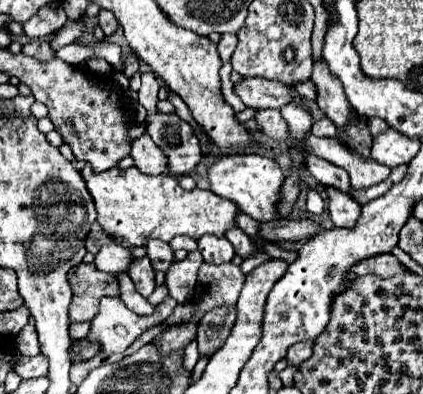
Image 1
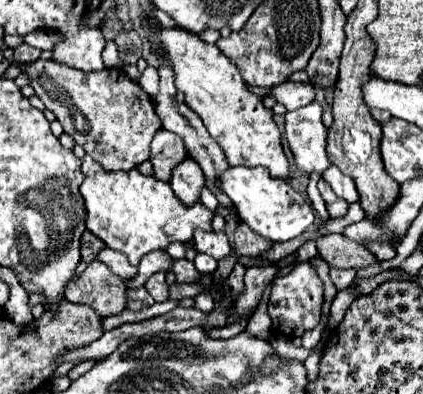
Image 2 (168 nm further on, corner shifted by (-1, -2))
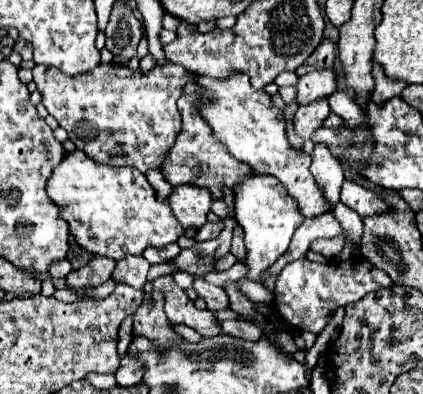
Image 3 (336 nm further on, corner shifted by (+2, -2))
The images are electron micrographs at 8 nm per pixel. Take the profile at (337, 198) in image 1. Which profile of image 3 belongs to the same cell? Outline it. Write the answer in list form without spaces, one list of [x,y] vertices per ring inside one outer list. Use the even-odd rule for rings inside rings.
[[[326,142],[314,144],[310,172],[312,172],[314,180],[318,182],[326,200],[330,200],[330,204],[334,206],[340,200],[340,186],[344,182],[344,172],[342,172],[338,158],[332,156]]]

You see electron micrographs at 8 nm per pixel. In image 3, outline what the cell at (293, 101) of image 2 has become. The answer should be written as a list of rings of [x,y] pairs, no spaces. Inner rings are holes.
[[[332,68],[328,70],[316,70],[308,72],[306,76],[300,76],[296,88],[298,88],[298,104],[310,104],[316,98],[328,98],[336,90],[336,72]]]

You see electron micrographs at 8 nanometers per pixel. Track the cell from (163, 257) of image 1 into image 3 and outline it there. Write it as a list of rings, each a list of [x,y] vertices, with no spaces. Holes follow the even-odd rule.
[[[196,278],[194,288],[196,288],[198,296],[206,300],[208,310],[216,312],[216,310],[228,310],[228,308],[230,308],[230,302],[228,302],[228,296],[226,296],[224,288],[212,286],[212,284],[204,282],[204,278]]]

